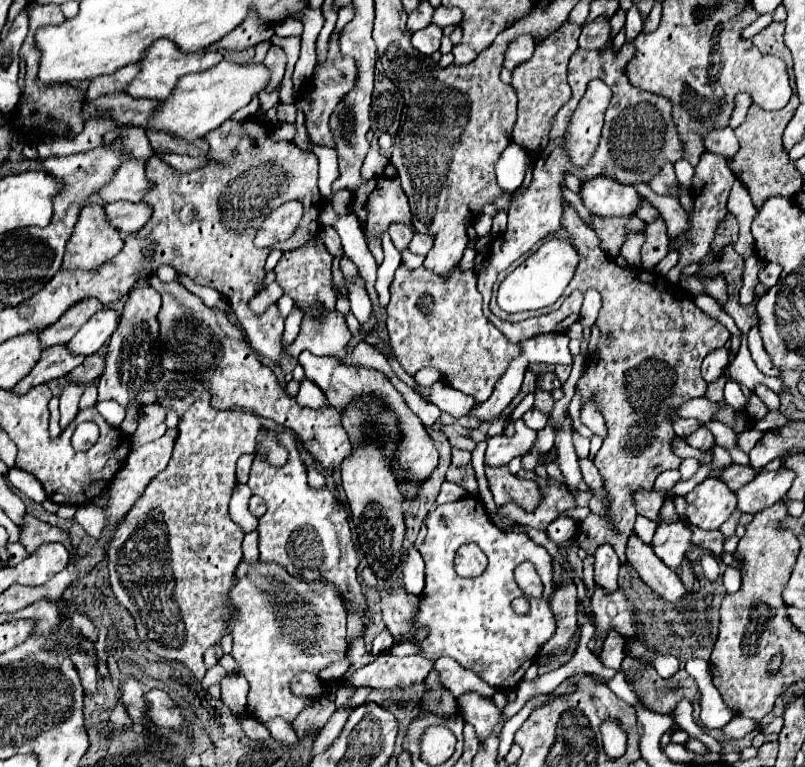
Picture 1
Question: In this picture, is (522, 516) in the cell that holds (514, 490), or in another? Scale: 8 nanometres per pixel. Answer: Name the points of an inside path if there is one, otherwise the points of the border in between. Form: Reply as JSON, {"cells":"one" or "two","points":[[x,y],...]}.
{"cells":"two","points":[[498,506],[516,502],[521,508],[533,511],[539,505],[542,492],[540,486],[535,481],[520,479],[517,475]]}

